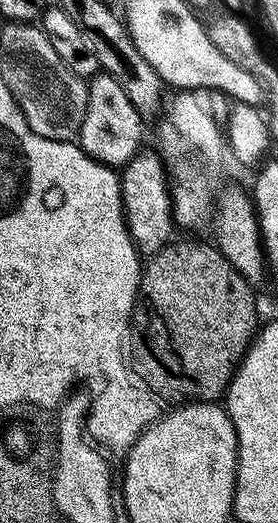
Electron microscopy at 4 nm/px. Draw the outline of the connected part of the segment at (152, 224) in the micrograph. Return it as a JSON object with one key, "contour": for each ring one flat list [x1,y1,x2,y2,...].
{"contour":[[141,149,127,159,124,170,119,171,120,195,124,209,124,222,132,242,141,255,151,256,173,241,174,219,172,216,172,192,170,175,164,159,155,149]]}

